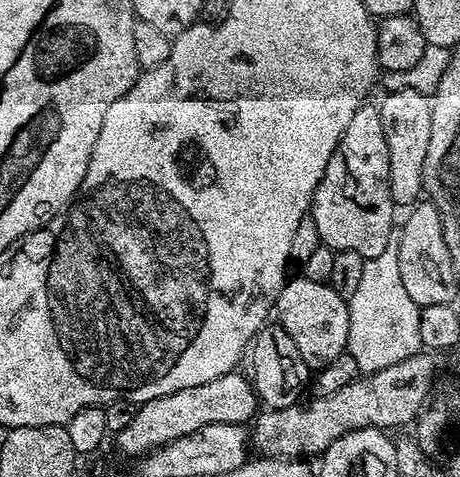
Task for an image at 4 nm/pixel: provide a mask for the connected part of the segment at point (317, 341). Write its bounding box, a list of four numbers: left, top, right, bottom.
[275,279,349,370]

